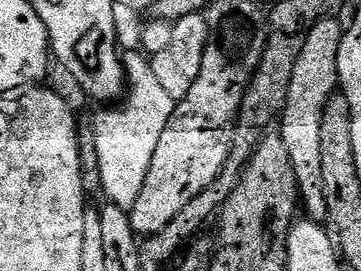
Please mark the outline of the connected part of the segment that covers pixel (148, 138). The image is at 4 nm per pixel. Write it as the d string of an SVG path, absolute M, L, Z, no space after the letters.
M143 53L125 54L123 60L126 98L111 109L101 110L104 112L94 122L94 130L103 194L108 194L107 202L131 209L134 201L138 201L142 181L146 181L146 169L150 169L150 161L154 161L154 149L158 149L162 129L166 129L172 116L174 101L154 77L149 56Z

